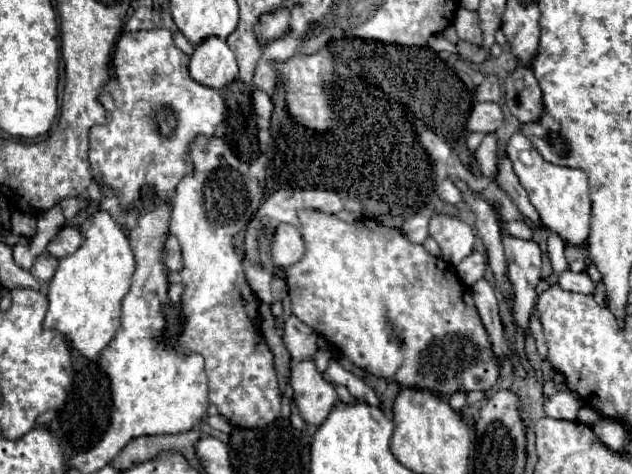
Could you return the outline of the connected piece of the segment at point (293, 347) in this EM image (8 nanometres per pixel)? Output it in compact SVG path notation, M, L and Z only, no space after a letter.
M291 315L285 321L283 327L283 341L285 347L291 355L291 359L297 361L313 361L315 353L317 353L317 345L315 345L315 331L309 329L303 321L299 321L295 315Z

